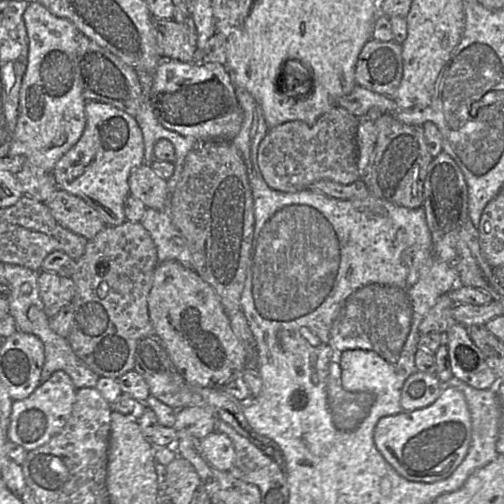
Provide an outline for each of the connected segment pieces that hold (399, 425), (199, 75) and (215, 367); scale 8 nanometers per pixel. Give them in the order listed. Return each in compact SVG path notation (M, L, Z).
M443 386L439 397L429 406L413 411L401 411L395 415L382 417L374 429L374 443L385 460L397 471L398 474L410 481L432 483L450 476L465 458L471 443L471 416L464 394L455 387Z
M164 58L153 74L153 113L163 127L197 140L232 141L239 133L243 111L225 65L181 62Z
M173 260L158 263L154 269L148 295L148 315L154 337L158 339L174 367L188 383L225 392L239 401L251 396L251 391L243 379L247 367L244 346L233 332L227 313L215 291L195 270Z

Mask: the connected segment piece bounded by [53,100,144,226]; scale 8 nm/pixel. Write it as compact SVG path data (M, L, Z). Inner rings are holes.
M85 102L86 124L77 143L55 164L53 176L58 188L81 197L101 216L106 226L126 221L123 203L129 195L131 172L143 163L144 143L136 120L113 105Z

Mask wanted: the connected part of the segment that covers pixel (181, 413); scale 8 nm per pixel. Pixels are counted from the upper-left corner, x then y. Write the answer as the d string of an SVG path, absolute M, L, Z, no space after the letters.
M193 406L181 408L176 411L173 428L178 436L191 435L201 439L215 431L217 419L210 407Z

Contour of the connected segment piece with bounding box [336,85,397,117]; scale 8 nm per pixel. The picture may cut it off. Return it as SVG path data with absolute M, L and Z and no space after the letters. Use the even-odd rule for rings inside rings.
M356 85L349 94L340 97L336 105L356 117L363 117L373 107L382 113L394 113L397 109L393 97L375 93L359 85Z

